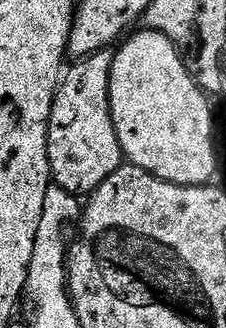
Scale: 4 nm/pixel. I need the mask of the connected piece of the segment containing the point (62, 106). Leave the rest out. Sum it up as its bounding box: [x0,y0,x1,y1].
[47,50,125,197]

